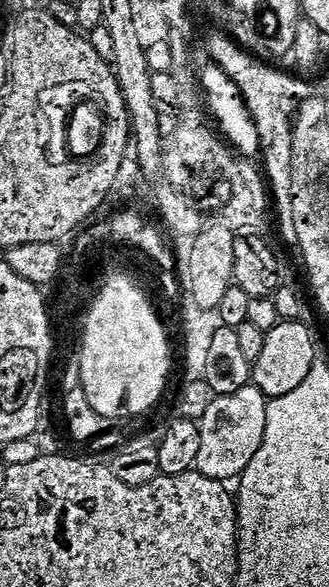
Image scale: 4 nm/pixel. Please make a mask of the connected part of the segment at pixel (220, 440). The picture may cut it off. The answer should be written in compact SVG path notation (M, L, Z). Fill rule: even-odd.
M254 385L228 396L214 396L212 402L205 409L205 415L197 420L201 437L201 449L197 452L194 470L200 471L205 477L220 481L235 481L243 474L244 469L253 461L254 454L261 447L265 435L265 417L267 416L268 398L261 393L261 389Z

